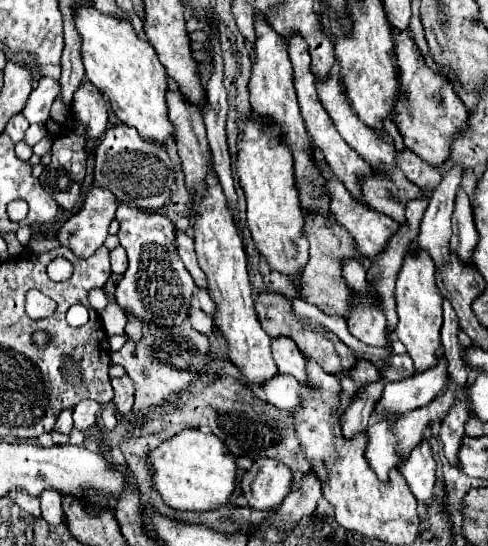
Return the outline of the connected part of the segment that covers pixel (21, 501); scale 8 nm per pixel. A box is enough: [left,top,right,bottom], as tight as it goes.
[16,490,40,516]

